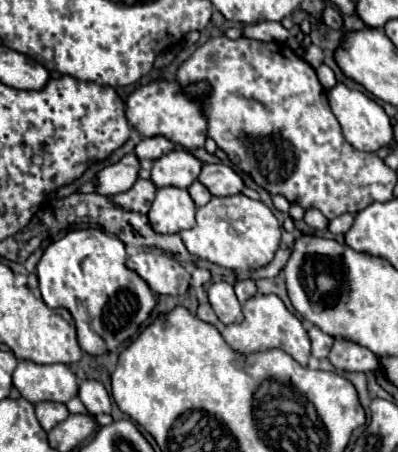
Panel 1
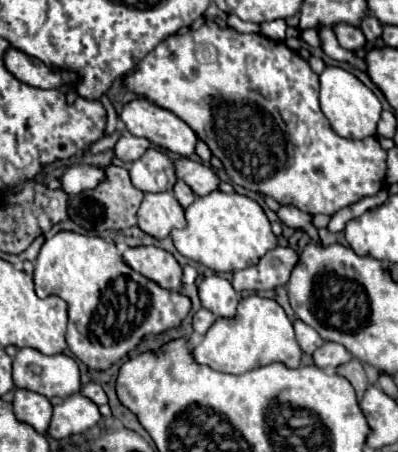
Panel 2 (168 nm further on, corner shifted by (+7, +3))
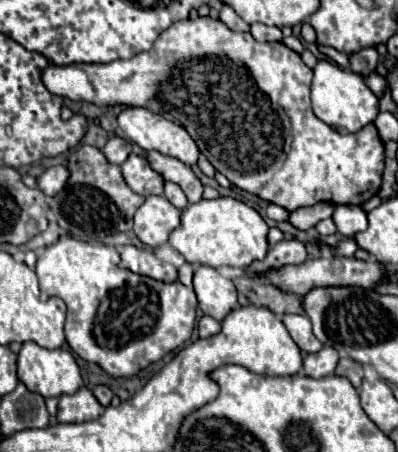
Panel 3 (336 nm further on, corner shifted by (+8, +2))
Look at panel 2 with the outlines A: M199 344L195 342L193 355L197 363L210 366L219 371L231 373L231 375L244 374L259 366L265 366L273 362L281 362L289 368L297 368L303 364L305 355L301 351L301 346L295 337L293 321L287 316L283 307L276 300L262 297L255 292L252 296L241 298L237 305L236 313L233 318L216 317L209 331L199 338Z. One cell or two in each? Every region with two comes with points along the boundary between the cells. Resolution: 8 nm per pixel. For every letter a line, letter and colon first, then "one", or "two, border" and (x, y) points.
A: one

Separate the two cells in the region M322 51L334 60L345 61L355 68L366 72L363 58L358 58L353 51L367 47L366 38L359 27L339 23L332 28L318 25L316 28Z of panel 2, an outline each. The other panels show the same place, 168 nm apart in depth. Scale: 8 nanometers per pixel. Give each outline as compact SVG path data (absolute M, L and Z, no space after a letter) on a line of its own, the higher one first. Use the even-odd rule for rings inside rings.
M339 23L335 24L332 29L342 48L355 51L368 46L366 38L363 32L359 30L359 27L353 26L352 24Z
M318 25L316 31L319 35L320 47L327 56L330 56L334 60L345 61L355 66L355 68L366 72L364 59L358 58L353 51L342 48L332 28L326 27L325 25Z

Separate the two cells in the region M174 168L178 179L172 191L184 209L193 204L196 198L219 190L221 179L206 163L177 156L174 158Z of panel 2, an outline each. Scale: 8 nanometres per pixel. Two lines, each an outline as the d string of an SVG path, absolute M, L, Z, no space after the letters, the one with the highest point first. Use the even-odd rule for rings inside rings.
M177 156L174 158L174 168L178 179L185 181L198 197L207 196L210 192L219 190L221 179L206 163Z
M177 179L175 187L173 187L174 196L179 201L179 204L183 206L184 209L188 208L190 204L195 202L195 199L198 198L195 192L191 190L188 184L181 179Z

